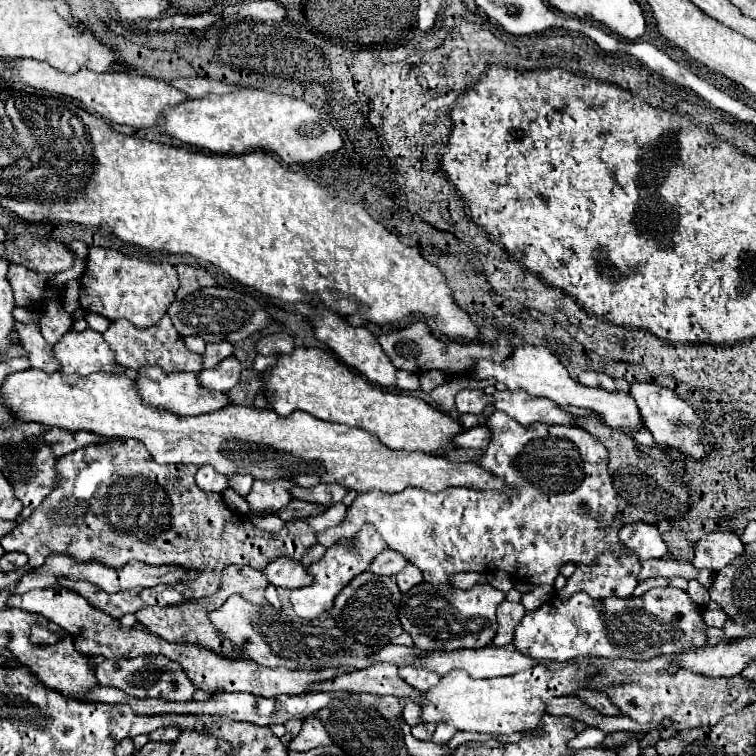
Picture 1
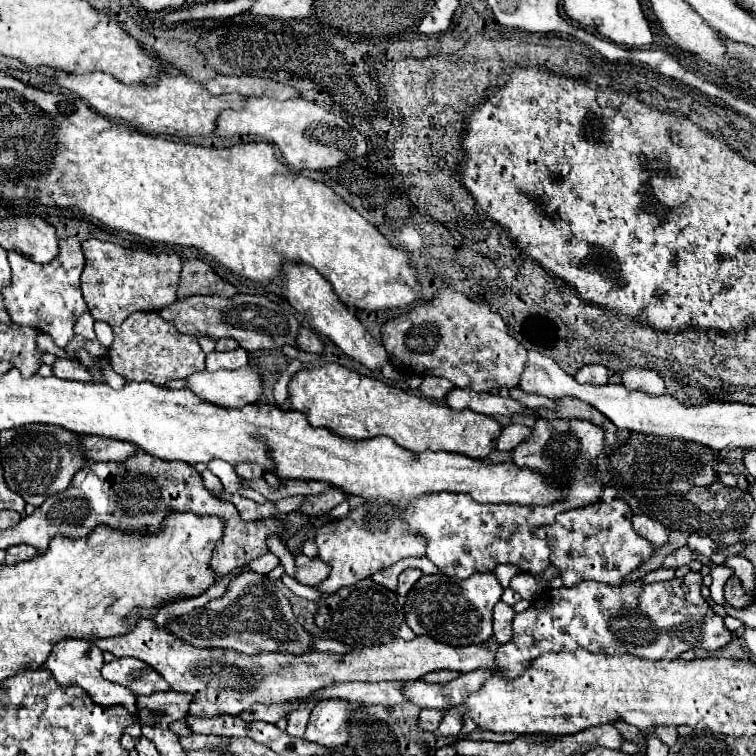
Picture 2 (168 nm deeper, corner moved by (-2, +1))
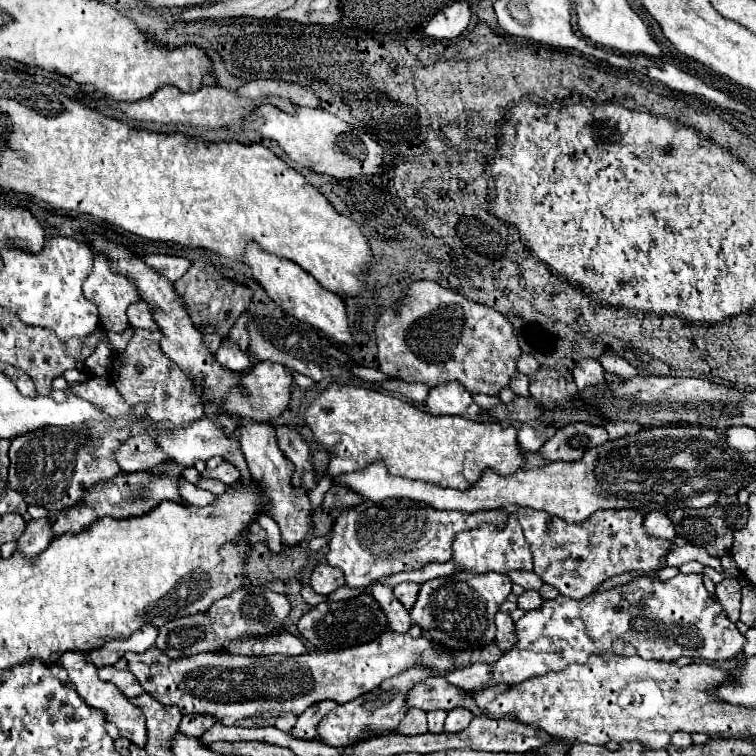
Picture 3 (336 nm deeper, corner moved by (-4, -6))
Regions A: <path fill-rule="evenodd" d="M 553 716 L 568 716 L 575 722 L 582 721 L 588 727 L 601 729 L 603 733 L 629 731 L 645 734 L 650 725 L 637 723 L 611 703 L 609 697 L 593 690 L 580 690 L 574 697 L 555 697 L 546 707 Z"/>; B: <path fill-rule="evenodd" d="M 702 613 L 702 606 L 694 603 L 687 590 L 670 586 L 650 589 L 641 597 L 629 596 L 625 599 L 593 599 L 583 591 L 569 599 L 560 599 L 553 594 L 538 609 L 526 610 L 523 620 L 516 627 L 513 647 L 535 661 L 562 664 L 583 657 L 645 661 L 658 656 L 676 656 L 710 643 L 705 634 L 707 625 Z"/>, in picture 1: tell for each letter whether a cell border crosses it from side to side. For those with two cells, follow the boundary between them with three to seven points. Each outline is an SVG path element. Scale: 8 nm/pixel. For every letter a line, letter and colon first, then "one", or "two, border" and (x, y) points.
A: two, border (575, 696), (578, 696), (602, 714), (608, 716), (620, 714)
B: one

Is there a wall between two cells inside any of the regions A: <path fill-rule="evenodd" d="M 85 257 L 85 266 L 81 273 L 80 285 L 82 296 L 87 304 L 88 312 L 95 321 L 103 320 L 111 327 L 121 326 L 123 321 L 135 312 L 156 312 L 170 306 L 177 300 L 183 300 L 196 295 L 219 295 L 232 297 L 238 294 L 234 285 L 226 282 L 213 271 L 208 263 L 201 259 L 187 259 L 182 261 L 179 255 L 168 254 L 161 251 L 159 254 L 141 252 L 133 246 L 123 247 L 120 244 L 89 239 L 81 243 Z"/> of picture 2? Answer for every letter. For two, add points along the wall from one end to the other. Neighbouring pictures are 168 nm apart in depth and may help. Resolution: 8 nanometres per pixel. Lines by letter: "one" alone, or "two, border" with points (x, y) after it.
A: two, border (182, 261), (176, 289), (178, 299)

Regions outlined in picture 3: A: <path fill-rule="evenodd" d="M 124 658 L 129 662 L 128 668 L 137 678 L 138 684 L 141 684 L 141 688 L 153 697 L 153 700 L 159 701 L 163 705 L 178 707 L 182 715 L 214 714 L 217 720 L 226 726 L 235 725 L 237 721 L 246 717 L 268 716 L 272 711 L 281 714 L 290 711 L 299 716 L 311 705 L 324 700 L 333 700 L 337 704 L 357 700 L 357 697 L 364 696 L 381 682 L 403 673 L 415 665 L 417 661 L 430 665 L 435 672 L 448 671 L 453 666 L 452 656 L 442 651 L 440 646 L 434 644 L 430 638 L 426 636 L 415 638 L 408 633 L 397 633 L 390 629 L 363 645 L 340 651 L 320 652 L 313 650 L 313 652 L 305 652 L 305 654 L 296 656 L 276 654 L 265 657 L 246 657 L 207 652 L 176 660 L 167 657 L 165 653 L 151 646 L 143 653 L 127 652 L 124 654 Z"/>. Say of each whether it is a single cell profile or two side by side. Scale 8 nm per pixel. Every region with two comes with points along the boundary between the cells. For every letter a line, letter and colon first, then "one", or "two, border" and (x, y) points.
A: one

